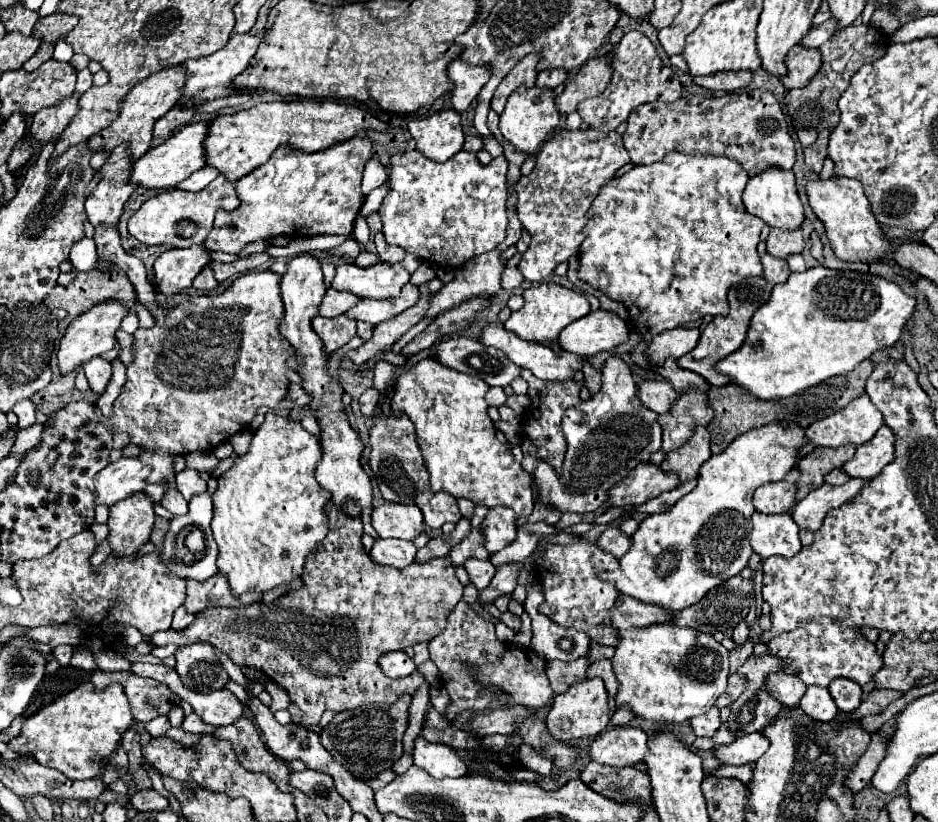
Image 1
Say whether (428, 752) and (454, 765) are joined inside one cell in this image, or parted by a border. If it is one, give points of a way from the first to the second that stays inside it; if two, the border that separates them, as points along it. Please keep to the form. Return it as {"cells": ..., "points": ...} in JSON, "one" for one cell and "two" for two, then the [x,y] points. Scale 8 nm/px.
{"cells":"one","points":[[441,762]]}

